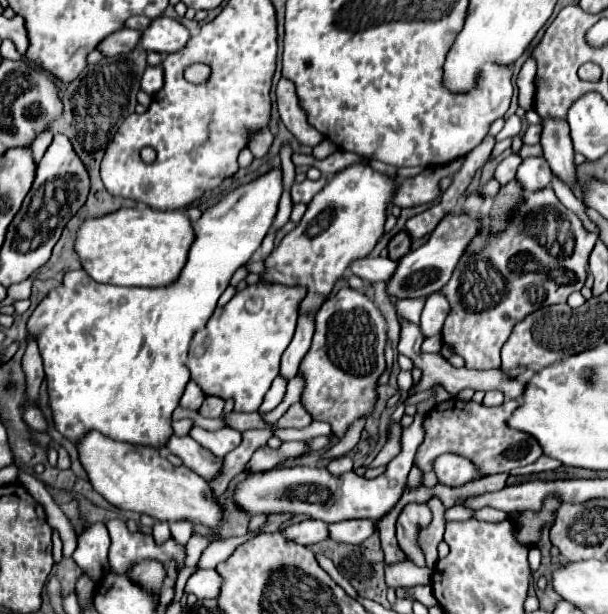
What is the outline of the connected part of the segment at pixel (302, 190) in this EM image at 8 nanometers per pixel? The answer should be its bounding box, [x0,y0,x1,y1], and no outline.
[291,177,327,203]

